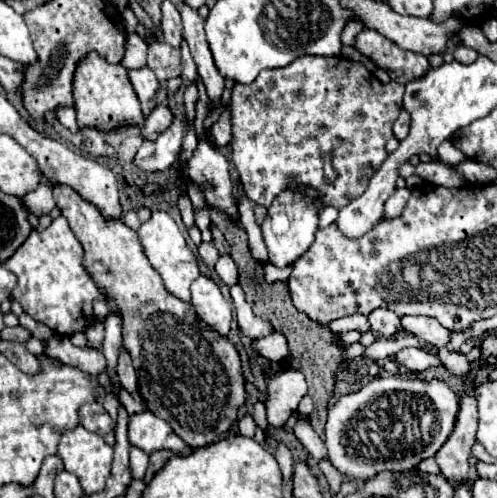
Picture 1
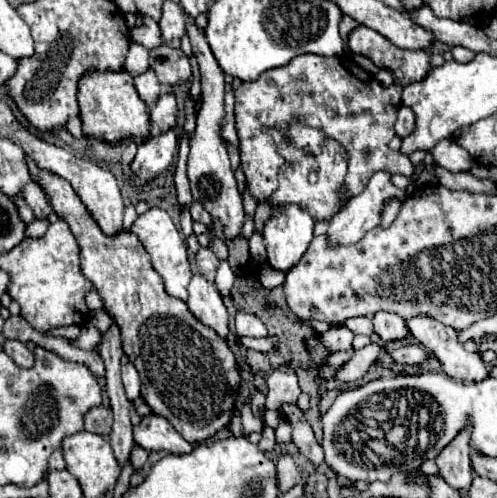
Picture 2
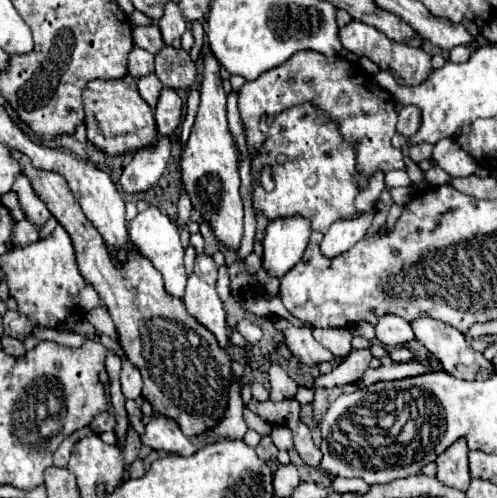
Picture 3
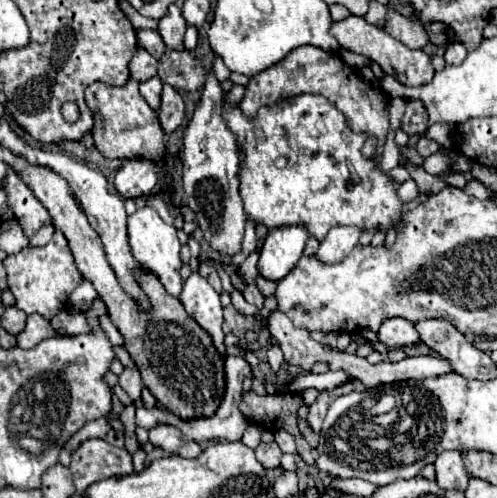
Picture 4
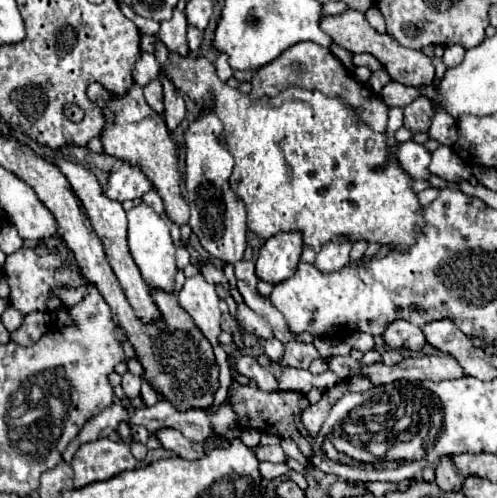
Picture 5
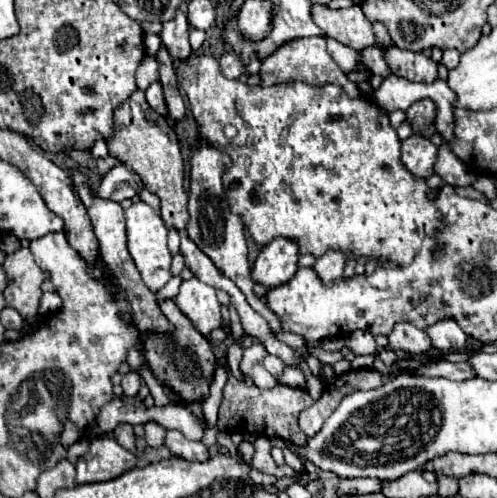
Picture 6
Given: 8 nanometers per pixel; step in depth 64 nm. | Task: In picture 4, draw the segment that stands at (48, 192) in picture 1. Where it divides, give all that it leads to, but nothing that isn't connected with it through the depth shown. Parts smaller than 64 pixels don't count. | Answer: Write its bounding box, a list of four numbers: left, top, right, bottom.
[2,172,52,238]

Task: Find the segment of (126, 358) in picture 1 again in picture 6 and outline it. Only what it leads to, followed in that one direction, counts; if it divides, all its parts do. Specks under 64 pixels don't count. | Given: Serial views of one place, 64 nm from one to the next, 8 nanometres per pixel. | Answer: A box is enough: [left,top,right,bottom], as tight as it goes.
[122,372,140,396]

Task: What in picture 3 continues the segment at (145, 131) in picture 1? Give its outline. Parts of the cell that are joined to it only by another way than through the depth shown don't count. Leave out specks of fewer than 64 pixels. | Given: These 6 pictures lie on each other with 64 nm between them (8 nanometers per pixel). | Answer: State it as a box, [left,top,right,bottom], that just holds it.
[154,88,182,136]

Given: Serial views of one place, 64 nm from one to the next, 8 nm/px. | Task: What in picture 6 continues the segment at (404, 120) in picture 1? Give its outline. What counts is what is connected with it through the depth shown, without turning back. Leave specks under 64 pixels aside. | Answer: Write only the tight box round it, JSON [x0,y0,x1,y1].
[406,98,436,132]

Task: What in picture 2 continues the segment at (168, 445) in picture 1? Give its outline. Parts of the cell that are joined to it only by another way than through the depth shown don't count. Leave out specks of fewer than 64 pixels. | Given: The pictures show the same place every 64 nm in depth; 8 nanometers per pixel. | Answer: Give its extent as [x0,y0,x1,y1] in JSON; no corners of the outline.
[134,414,194,454]

